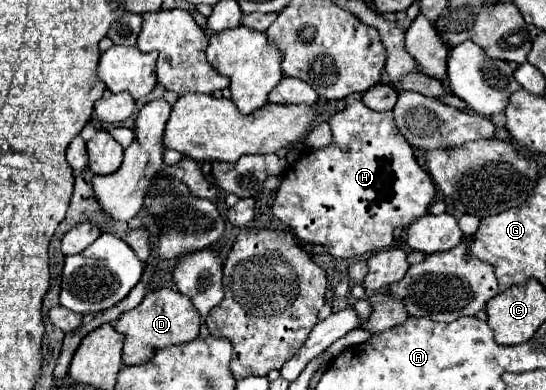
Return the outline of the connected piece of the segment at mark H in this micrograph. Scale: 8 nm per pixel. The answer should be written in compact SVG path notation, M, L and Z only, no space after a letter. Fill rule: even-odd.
M352 100L328 122L332 128L332 142L324 148L308 150L296 164L290 164L276 192L272 212L302 244L322 244L334 258L342 260L366 258L370 252L384 250L392 244L394 228L406 228L428 212L436 186L428 172L416 162L412 146L408 146L404 136L400 136L392 112L374 112L364 106L362 100Z

